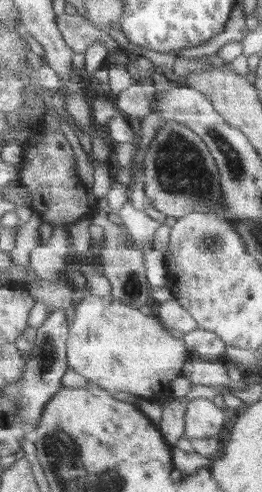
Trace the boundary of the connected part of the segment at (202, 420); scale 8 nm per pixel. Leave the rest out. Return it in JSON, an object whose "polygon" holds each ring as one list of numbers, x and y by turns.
{"polygon":[[196,398,190,401,185,415,185,437,206,439,217,436,226,425,226,415,212,399]]}

